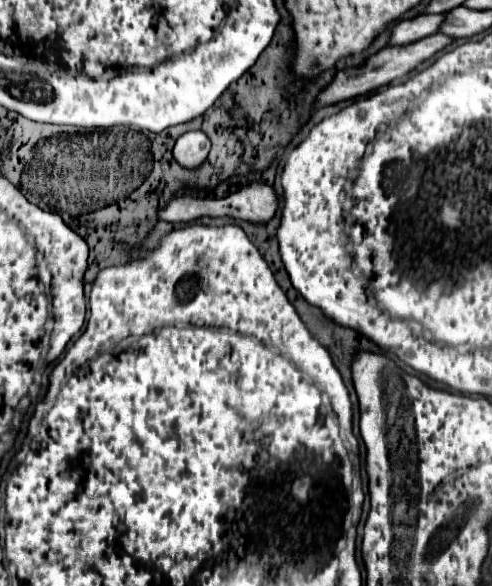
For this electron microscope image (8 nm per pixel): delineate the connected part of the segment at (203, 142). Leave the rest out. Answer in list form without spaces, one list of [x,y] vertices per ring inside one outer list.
[[[196,130],[196,132],[186,132],[178,138],[176,146],[174,146],[174,160],[182,166],[182,168],[198,168],[204,164],[204,160],[208,158],[210,152],[210,140],[204,132]]]

